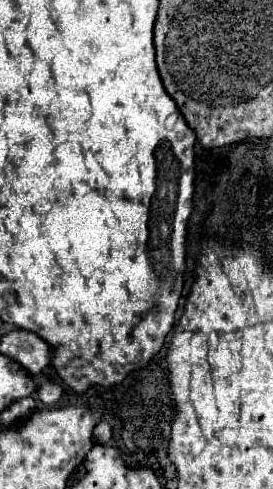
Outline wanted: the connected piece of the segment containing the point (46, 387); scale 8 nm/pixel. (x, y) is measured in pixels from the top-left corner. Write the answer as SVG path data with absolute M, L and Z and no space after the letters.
M44 382L38 386L38 398L44 402L44 404L54 404L58 402L62 396L62 386L56 384L56 382Z

